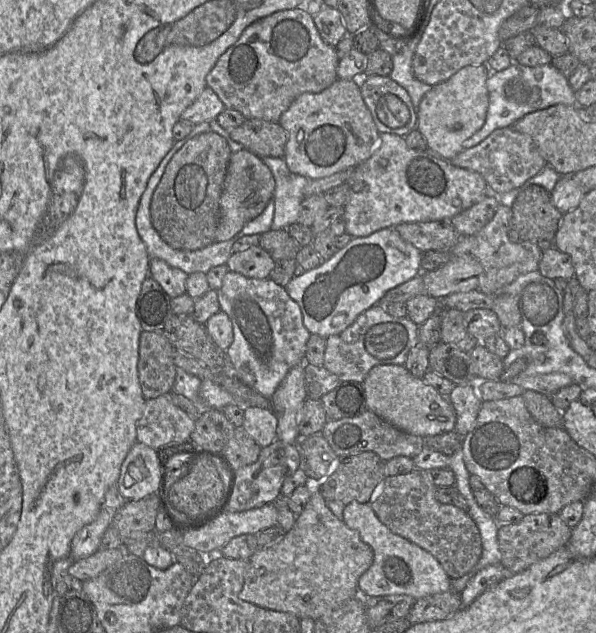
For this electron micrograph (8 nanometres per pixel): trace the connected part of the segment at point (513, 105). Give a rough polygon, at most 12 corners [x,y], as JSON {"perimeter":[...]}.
{"perimeter":[[512,62],[486,82],[484,125],[469,149],[528,113],[576,106],[574,90],[551,63]]}

